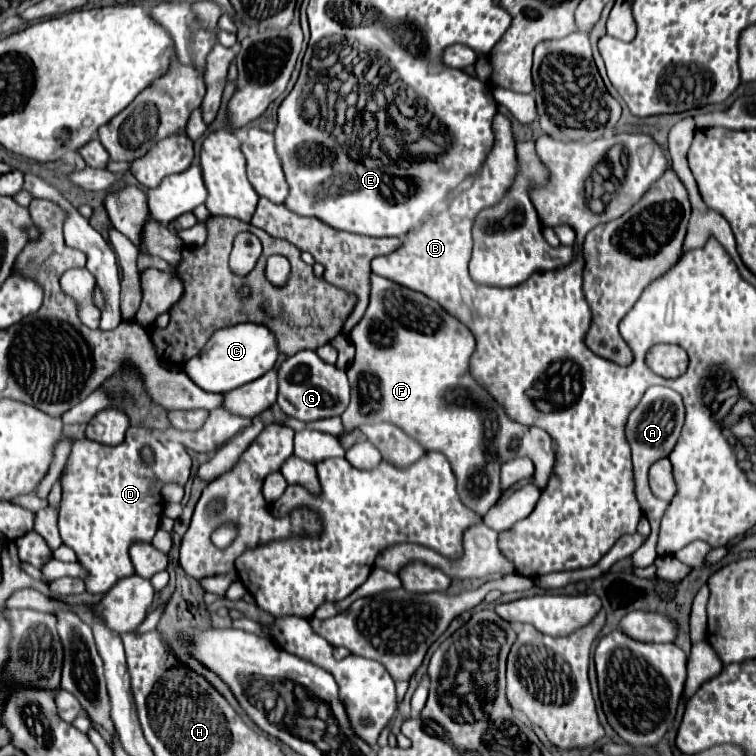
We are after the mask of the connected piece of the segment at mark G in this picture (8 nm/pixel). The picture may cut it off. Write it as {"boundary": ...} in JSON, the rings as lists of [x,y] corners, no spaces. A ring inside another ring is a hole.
{"boundary":[[[304,349],[286,357],[278,367],[278,405],[280,409],[300,421],[316,421],[324,417],[342,415],[350,401],[350,385],[346,371],[324,363],[314,351]]]}

